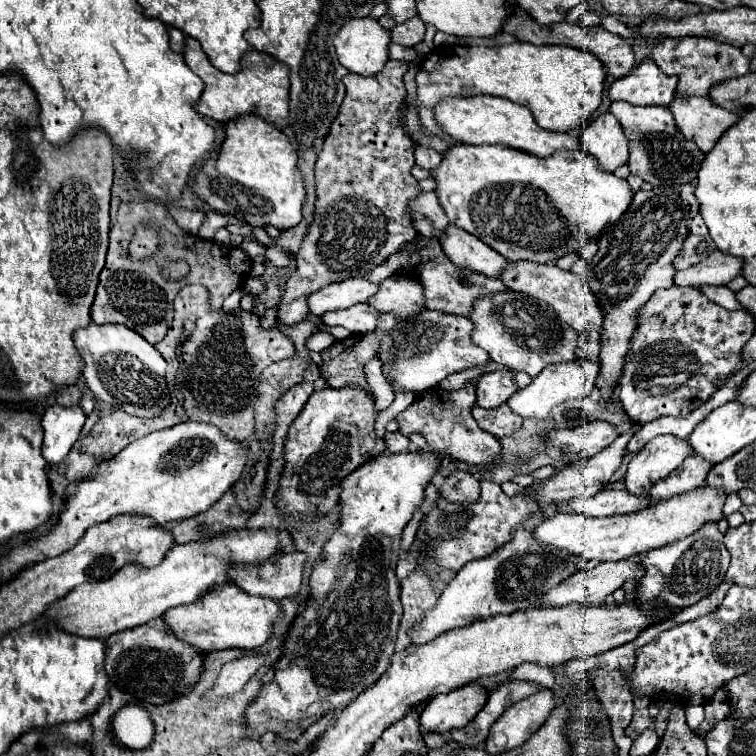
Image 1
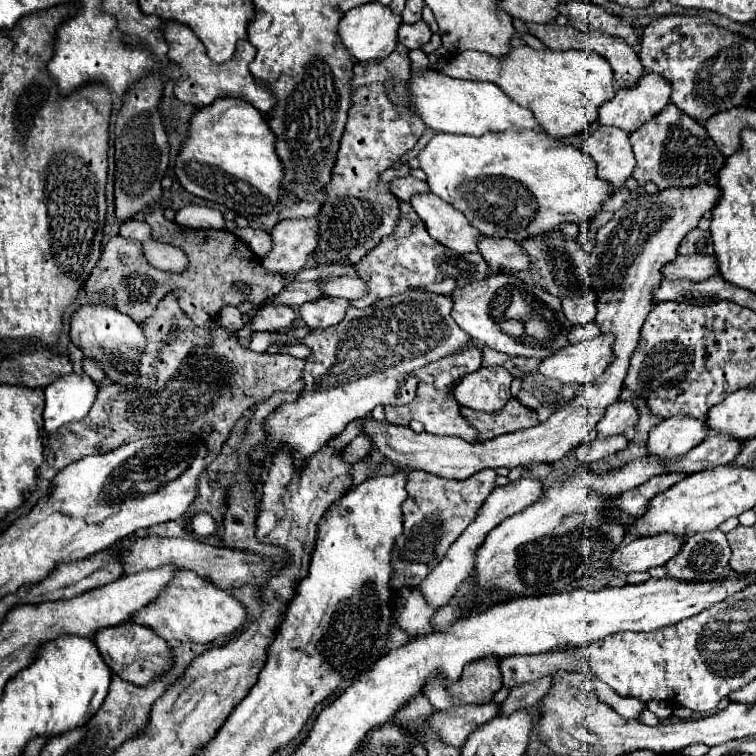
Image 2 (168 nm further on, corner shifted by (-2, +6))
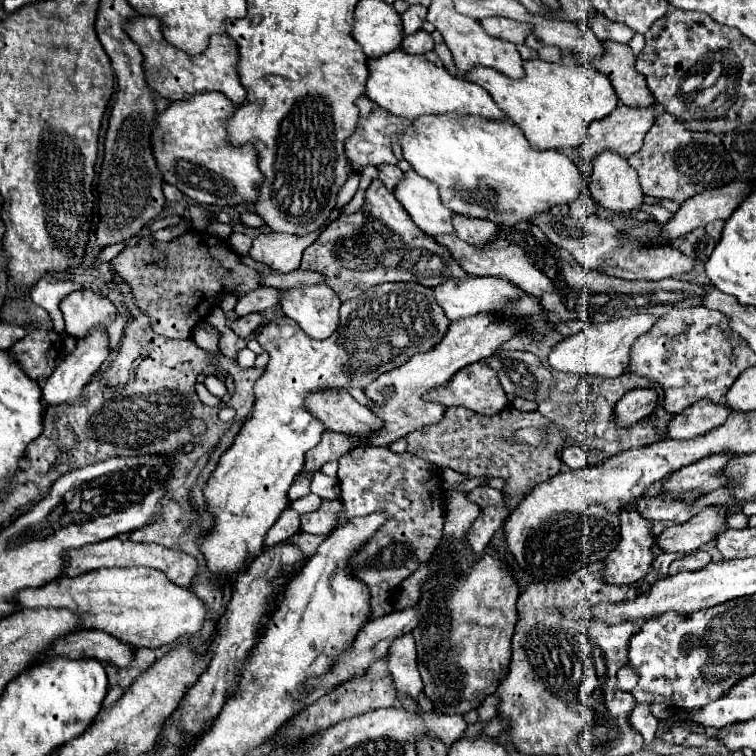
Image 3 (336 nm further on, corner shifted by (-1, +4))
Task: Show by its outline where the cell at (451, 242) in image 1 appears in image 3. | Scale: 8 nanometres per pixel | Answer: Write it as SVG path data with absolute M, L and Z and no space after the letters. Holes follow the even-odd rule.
M408 170L392 194L406 208L412 222L428 236L454 234L450 220L452 212L442 206L438 188L430 180Z

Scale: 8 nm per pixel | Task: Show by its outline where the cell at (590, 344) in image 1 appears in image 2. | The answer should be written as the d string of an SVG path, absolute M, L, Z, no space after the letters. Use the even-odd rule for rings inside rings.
M587 324L587 326L575 326L571 332L569 332L569 342L571 344L579 344L583 340L591 340L595 336L599 336L599 328L595 324Z

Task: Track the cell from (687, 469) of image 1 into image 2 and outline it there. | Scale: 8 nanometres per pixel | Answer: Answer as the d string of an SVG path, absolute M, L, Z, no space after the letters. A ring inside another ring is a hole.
M709 434L687 456L681 456L671 462L661 462L649 456L629 462L617 472L609 472L607 476L581 472L567 478L565 482L553 482L545 490L541 500L505 518L487 534L475 556L475 590L479 594L505 592L517 596L541 596L553 594L555 590L569 586L577 578L591 576L595 570L605 566L611 552L617 550L623 542L621 522L609 518L609 512L613 510L609 502L613 496L619 496L623 490L635 488L659 474L695 474L707 468L729 464L739 454L739 446L741 440L737 438Z

